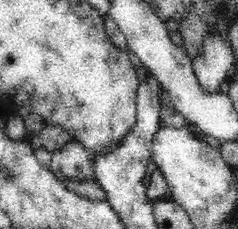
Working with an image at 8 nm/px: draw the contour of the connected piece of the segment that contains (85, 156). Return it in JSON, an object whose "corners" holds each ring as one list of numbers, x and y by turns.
{"corners":[[72,141,65,144,60,150,51,152,51,165,49,169,57,177,66,177,70,180,90,180,96,176,94,172,93,152]]}

